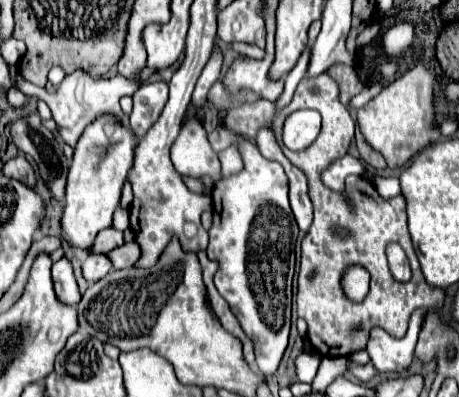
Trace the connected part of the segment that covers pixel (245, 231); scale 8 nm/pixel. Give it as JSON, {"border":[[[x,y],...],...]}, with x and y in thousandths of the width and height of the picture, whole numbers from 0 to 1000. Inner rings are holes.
{"border":[[[475,317],[453,338],[458,363],[466,353],[497,353],[523,373],[523,393],[532,423],[519,438],[501,438],[466,463],[462,504],[466,504],[466,544],[479,549],[479,569],[458,574],[458,615],[453,650],[479,660],[479,680],[466,690],[466,720],[479,746],[497,761],[505,791],[519,801],[519,816],[536,836],[536,846],[553,861],[558,917],[575,947],[601,937],[614,892],[627,872],[632,841],[632,766],[636,766],[636,695],[641,695],[641,615],[649,605],[649,564],[627,514],[627,448],[606,408],[593,408],[566,393],[553,358],[540,348],[497,327],[492,317]]]}

